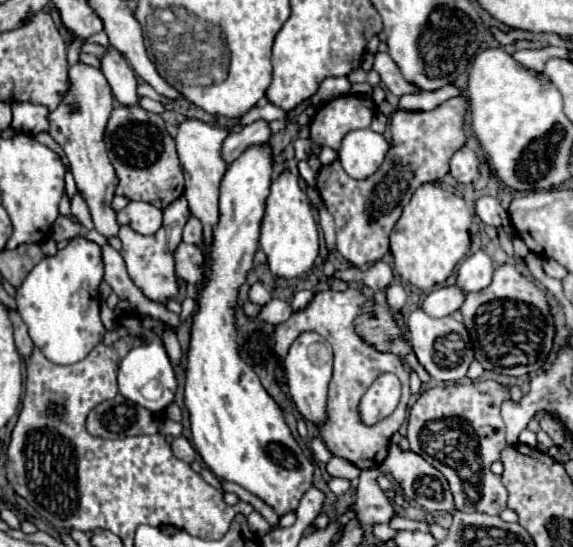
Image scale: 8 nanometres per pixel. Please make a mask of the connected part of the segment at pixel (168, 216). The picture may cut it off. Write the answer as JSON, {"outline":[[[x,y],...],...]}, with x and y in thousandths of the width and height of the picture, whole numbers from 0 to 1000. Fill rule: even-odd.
{"outline":[[[321,360],[307,364],[304,371],[297,371],[290,382],[286,382],[286,408],[283,415],[272,422],[272,430],[265,433],[251,433],[251,430],[241,430],[237,422],[230,422],[227,415],[220,411],[209,411],[209,441],[213,441],[213,473],[220,481],[220,492],[223,492],[223,503],[227,510],[234,514],[234,521],[265,550],[276,550],[276,554],[286,554],[290,547],[304,543],[311,536],[311,521],[307,521],[307,503],[304,503],[304,455],[311,452],[311,444],[318,441],[318,415],[321,408],[328,404],[332,397],[332,386],[328,386],[328,371]]]}

